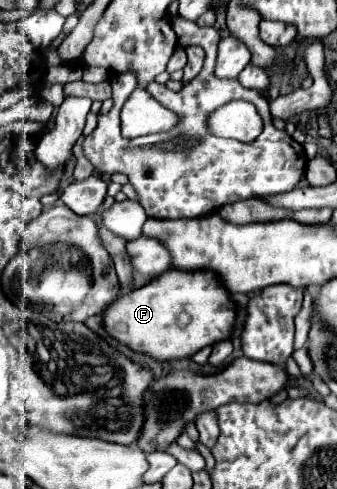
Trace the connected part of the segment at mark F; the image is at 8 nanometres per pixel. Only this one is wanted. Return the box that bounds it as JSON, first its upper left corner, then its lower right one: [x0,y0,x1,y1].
[102,268,236,362]

